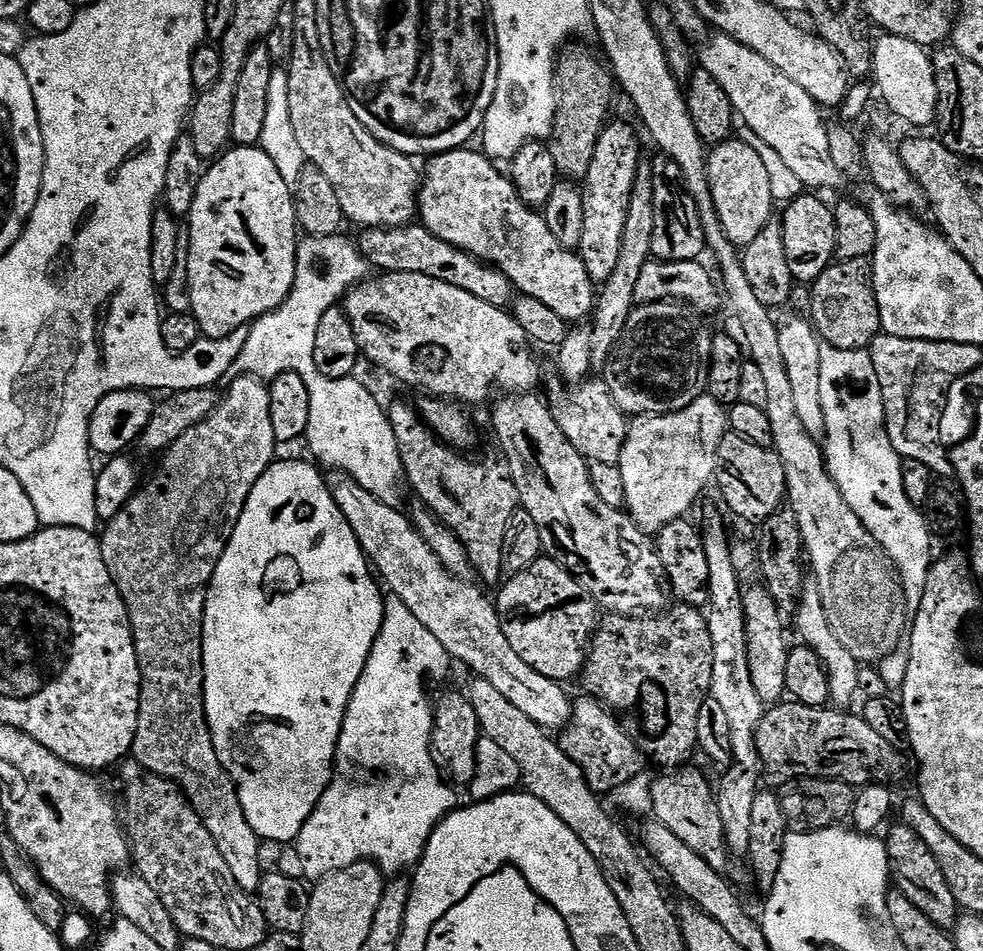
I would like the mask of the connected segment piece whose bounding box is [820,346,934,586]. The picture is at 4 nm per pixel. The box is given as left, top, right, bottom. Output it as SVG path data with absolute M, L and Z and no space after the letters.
M821 347L820 385L828 471L854 514L862 518L870 534L874 534L884 547L884 553L896 565L901 581L908 586L927 584L928 571L934 563L934 533L925 513L906 494L904 460L897 454L884 426L882 386L878 382L878 370L874 370L871 351Z

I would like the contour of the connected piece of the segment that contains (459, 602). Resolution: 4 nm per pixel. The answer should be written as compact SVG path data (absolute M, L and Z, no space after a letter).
M336 470L333 473L333 476L327 477L327 482L334 502L338 502L342 514L350 522L365 556L368 557L373 569L378 573L379 579L383 581L386 588L386 583L388 583L389 590L396 595L393 597L399 603L405 604L414 614L414 618L418 618L418 622L422 622L422 626L426 626L430 630L430 634L434 634L434 638L438 638L438 642L442 642L442 646L453 661L461 660L470 671L476 672L472 674L481 680L490 682L490 686L495 686L502 695L510 698L510 702L514 702L514 706L518 706L518 710L522 710L522 714L526 714L526 718L534 718L534 722L538 722L538 726L542 726L546 730L567 728L569 720L572 719L573 701L571 699L568 701L567 694L560 689L563 687L557 681L538 674L538 670L526 666L526 662L522 662L522 658L518 658L518 654L514 652L514 646L510 646L510 642L502 630L500 615L496 612L495 603L490 596L483 592L485 589L483 587L475 588L470 581L464 580L468 578L461 578L457 573L444 566L438 558L438 554L434 554L434 550L417 534L411 519L405 513L403 516L399 512L401 510L399 507L382 502L345 472Z

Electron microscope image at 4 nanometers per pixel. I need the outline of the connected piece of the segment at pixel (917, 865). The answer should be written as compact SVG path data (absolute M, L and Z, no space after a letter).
M897 822L886 835L888 857L893 865L893 875L897 889L918 906L932 922L941 926L955 925L960 916L960 907L954 898L953 888L946 881L945 871L926 844L911 826Z

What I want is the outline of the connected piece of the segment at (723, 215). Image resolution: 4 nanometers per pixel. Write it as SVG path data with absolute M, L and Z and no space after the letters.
M729 138L708 152L708 184L712 187L721 227L729 240L737 246L747 246L762 234L767 224L773 223L772 172L759 147L751 148L736 139Z

